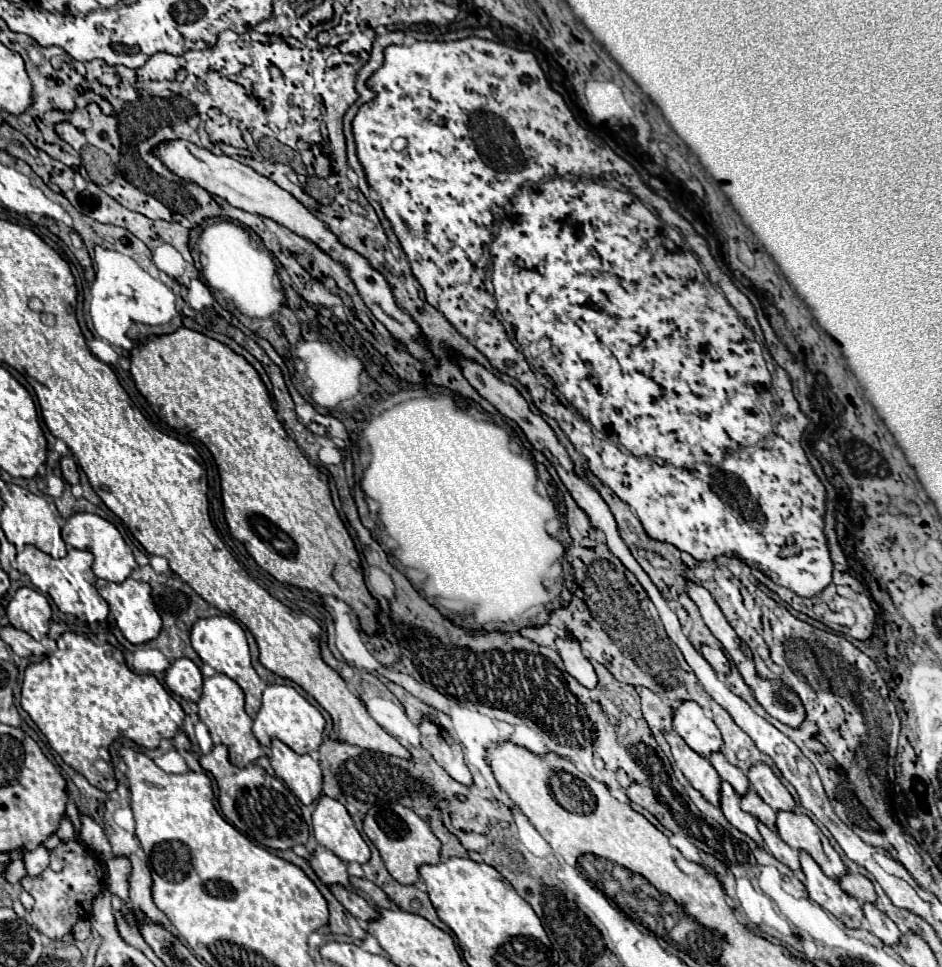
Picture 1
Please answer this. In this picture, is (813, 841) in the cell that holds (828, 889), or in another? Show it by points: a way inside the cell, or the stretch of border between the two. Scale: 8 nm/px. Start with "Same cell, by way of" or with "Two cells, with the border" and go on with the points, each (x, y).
Two cells, with the border (799, 850), (807, 851), (807, 854), (811, 855), (811, 858), (818, 863), (820, 869), (828, 877), (838, 880)

